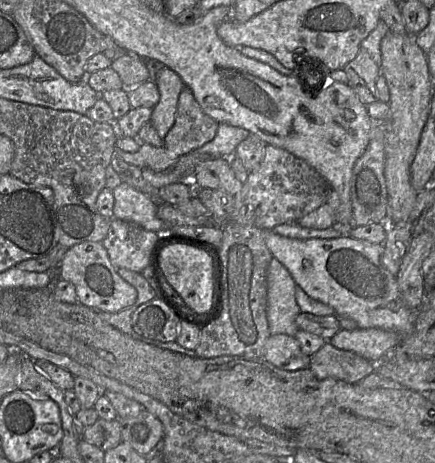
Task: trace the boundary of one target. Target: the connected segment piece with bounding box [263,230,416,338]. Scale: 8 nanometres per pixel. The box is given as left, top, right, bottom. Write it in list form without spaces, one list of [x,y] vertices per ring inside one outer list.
[[[263,230],[267,248],[312,299],[334,309],[334,315],[354,320],[359,329],[393,331],[403,338],[414,327],[414,311],[403,302],[396,276],[381,263],[383,244],[341,236],[332,239],[293,239]]]

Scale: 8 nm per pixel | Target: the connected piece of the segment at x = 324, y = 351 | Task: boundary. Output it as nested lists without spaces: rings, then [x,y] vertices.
[[[330,341],[310,357],[309,368],[319,379],[334,378],[349,384],[357,384],[373,373],[376,363],[352,351],[341,350]]]

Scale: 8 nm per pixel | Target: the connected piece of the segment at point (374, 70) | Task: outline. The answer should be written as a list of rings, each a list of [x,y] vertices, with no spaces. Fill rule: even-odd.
[[[365,50],[343,68],[348,76],[348,85],[355,91],[360,101],[368,106],[377,99],[376,79],[381,74],[381,67]]]

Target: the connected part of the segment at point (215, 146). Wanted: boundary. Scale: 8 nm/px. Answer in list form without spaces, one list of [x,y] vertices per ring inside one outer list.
[[[219,123],[215,137],[191,154],[214,158],[231,158],[238,144],[245,140],[249,134],[250,132],[244,128]]]

